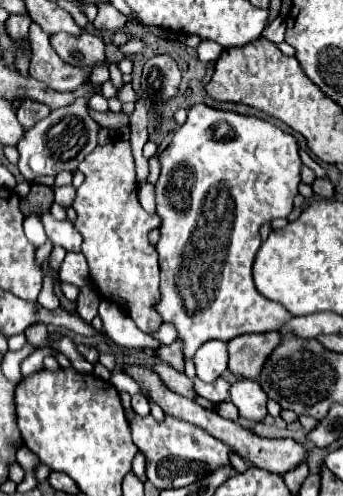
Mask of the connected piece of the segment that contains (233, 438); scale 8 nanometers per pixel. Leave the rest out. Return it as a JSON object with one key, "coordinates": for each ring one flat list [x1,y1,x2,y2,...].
{"coordinates":[[127,365,127,367,125,367,125,373,137,381,137,385,141,387,141,391,143,391,153,403,157,403,157,405,165,411,165,415,179,417,179,419,183,419,183,421,189,421,189,423,195,425,195,427,201,427,201,429,207,431,209,435,213,435,213,437,217,437,219,441,227,443,227,445,231,447,231,451,235,451,243,461,251,463,251,465,255,465,255,467,259,467,259,469,265,469,265,471,269,471,269,473,279,473,279,475,283,475,283,473,287,473,289,469,293,469,295,465,299,465,299,463,305,459,307,449,305,449,303,445,299,445,297,441,293,441,293,439,265,439,265,437,259,437,259,435,255,435,253,431,241,427,239,423,229,421,229,419,223,419,223,417,221,417,219,413,215,413,213,409,205,409,205,407,197,405,195,401,191,401,191,399,187,399,187,397,183,397,183,395,171,391,171,389,161,381,161,377,159,377,153,369,147,369,147,367,143,367,143,365]]}

